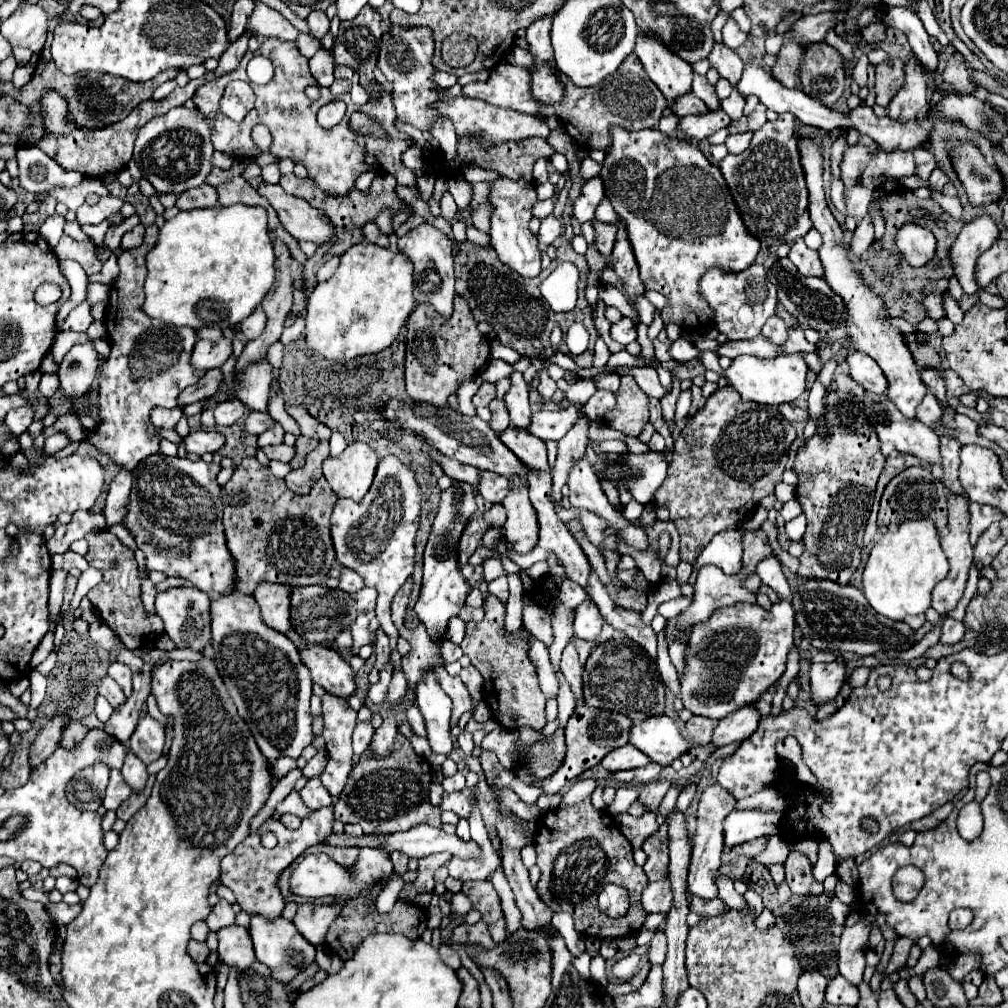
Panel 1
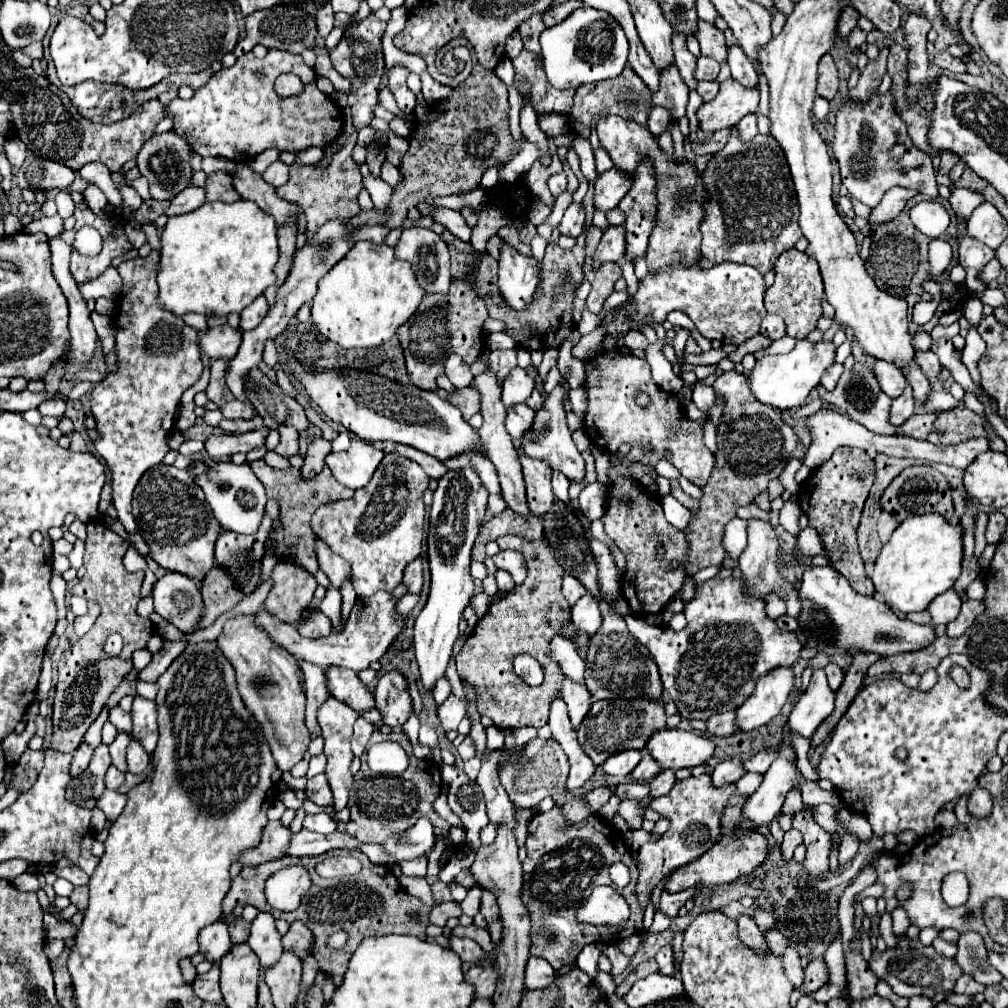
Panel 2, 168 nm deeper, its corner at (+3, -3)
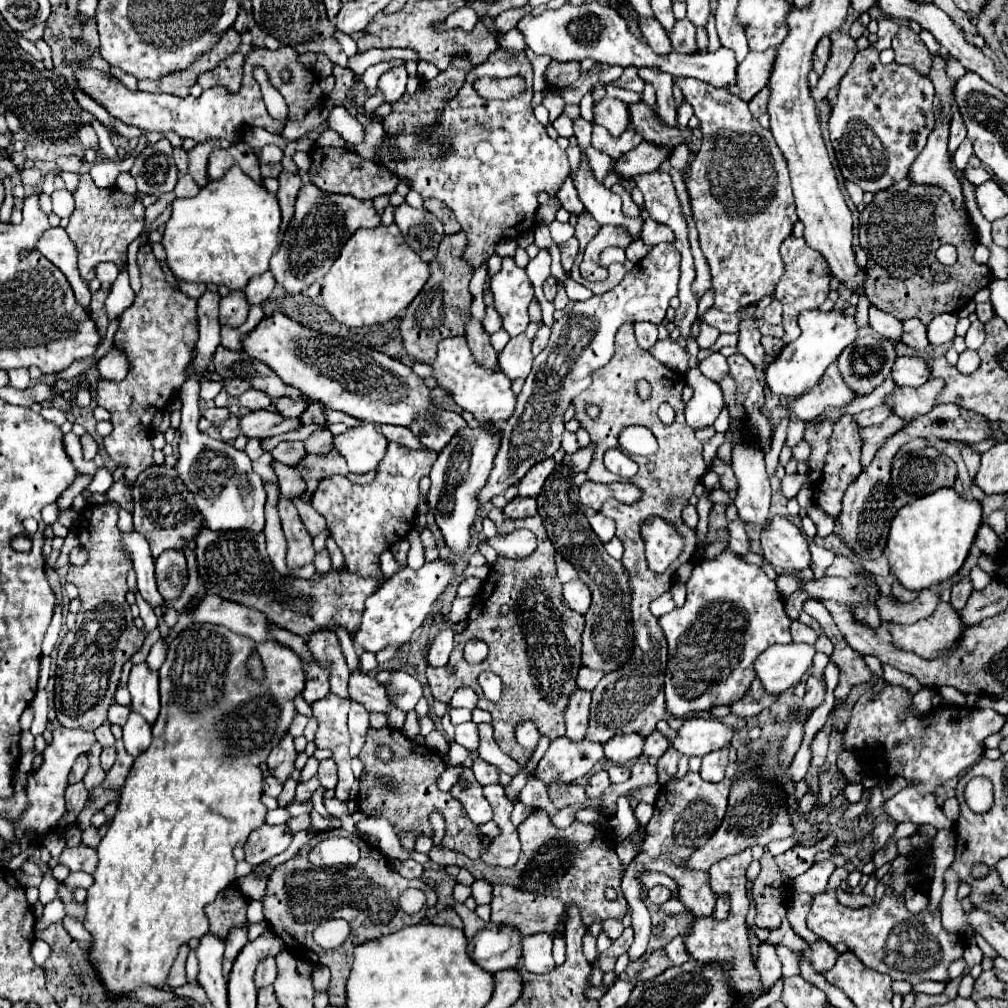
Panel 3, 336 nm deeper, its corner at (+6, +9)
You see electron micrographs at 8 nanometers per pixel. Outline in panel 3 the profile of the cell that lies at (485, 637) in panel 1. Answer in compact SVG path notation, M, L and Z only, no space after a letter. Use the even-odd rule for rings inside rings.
M499 508L489 512L489 518L495 522L499 534L507 534L515 528L529 528L537 534L537 550L523 562L505 562L497 560L481 588L481 594L475 598L473 610L467 618L467 628L455 638L451 658L445 668L427 668L427 682L435 700L449 702L453 692L459 686L469 686L477 692L477 708L485 708L493 716L495 742L499 748L509 754L519 766L525 766L533 750L523 750L515 742L515 724L523 720L535 722L541 734L557 738L565 734L565 706L569 694L575 686L575 676L581 666L581 634L585 618L575 610L565 606L561 594L561 582L555 576L555 548L549 542L545 528L539 516L509 520ZM471 640L483 640L489 646L489 656L481 664L469 664L463 658L463 648ZM545 656L545 676L541 676L541 664ZM483 670L491 670L503 680L503 698L499 702L487 702L481 696L477 676Z

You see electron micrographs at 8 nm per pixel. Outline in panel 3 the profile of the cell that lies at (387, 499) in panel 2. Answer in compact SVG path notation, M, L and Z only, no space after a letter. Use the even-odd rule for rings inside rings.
M389 442L385 458L379 462L377 476L369 484L351 484L345 476L331 476L323 480L313 494L311 506L327 520L327 528L331 538L337 542L345 556L345 566L351 574L361 574L361 578L381 578L381 554L391 550L401 538L405 538L411 528L415 526L415 512L417 512L417 498L419 498L419 478L431 472L431 466L437 458L433 450L409 450L401 444Z

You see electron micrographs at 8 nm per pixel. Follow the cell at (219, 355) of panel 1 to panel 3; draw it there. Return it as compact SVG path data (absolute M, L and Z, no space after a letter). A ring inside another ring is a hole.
M231 292L219 302L219 324L229 328L239 328L241 324L245 324L247 312L249 312L249 304L245 300L245 294Z

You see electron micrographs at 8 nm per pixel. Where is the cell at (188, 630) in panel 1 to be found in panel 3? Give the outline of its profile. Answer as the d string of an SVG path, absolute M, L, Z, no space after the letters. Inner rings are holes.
M165 550L155 560L155 578L157 578L157 590L163 596L163 600L165 602L177 600L187 584L187 562L183 552Z

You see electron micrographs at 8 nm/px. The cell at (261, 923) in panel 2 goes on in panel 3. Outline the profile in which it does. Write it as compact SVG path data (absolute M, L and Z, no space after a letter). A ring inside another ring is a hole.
M263 958L257 966L257 972L255 972L255 986L257 988L263 988L263 986L269 986L275 982L275 976L277 976L277 970L275 970L275 958Z

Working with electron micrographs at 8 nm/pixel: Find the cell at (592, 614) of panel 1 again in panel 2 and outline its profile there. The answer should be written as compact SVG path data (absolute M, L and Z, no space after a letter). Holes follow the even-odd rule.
M584 594L572 606L572 622L576 628L588 632L590 636L600 628L600 608L596 598L592 598L592 594Z

